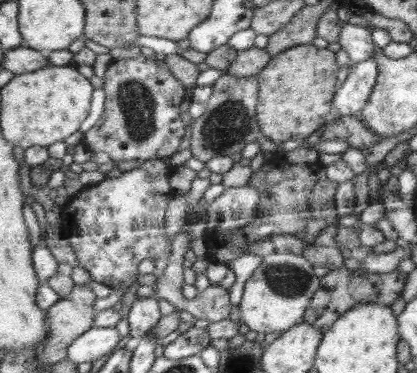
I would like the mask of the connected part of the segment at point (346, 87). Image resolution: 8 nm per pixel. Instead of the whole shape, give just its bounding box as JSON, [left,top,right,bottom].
[333,59,378,115]

